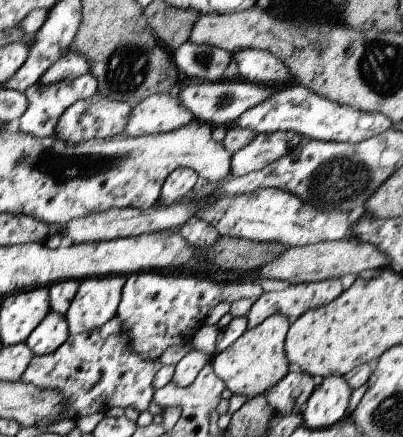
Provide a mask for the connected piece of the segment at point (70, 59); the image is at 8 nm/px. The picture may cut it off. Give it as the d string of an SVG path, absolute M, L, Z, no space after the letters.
M68 50L49 70L40 78L38 83L48 85L61 81L72 81L85 76L90 71L90 64L81 53Z

